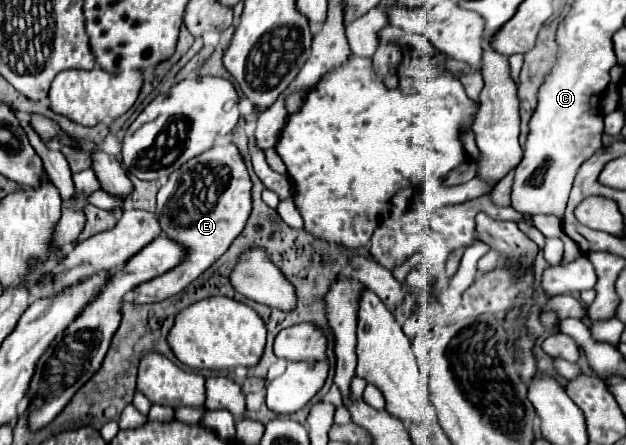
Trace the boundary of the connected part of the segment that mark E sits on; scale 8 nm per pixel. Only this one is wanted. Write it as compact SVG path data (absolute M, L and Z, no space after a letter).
M218 144L174 170L158 192L158 218L166 236L190 246L190 262L182 262L184 266L170 270L170 274L162 278L154 278L154 282L136 286L134 304L156 304L182 292L228 250L234 238L244 230L250 212L252 180L236 144Z

